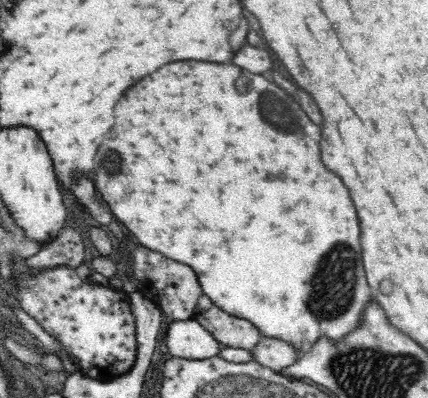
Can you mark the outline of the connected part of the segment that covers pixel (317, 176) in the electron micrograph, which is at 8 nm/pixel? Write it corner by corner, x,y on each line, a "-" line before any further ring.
178,60
158,68
158,72
142,76
136,84
132,84
114,106
114,128
106,134
106,140
100,146
94,166
93,185
100,198
110,206
114,218
124,224
130,234
144,245
156,252
162,252
172,260
187,264
200,280
203,294
212,299
212,303
226,314
242,318
254,325
262,338
282,340
294,347
294,351
302,355
310,351
321,339
334,345
342,343
350,334
363,326
366,309
375,300
372,288
366,282
362,268
362,250
360,250
360,230
356,210
348,196
348,190
342,182
326,170
320,160
320,128
306,118
296,102
292,102
286,91
277,85
268,75
252,74
248,70
238,68
236,64
216,64
204,60

